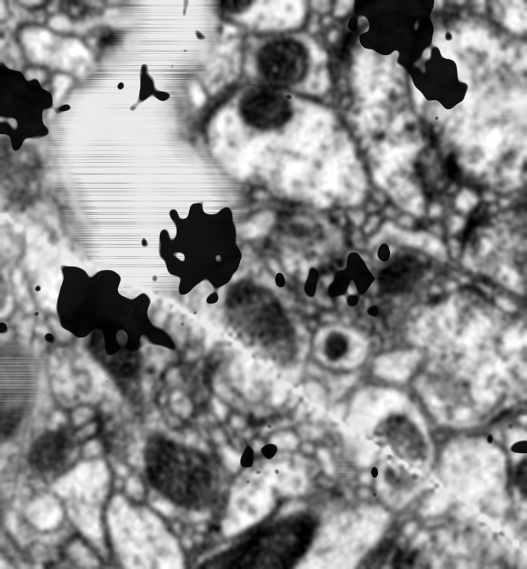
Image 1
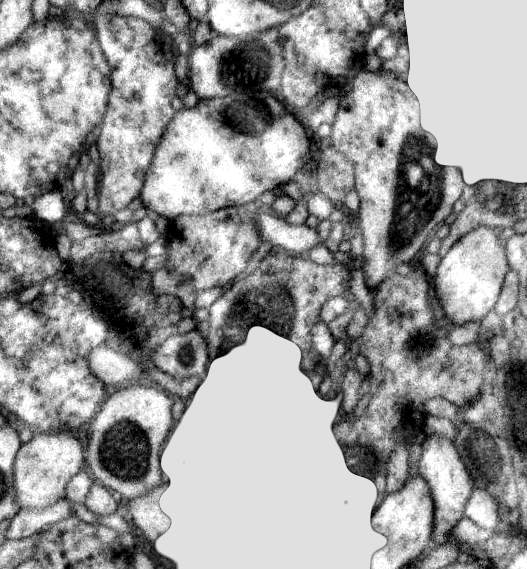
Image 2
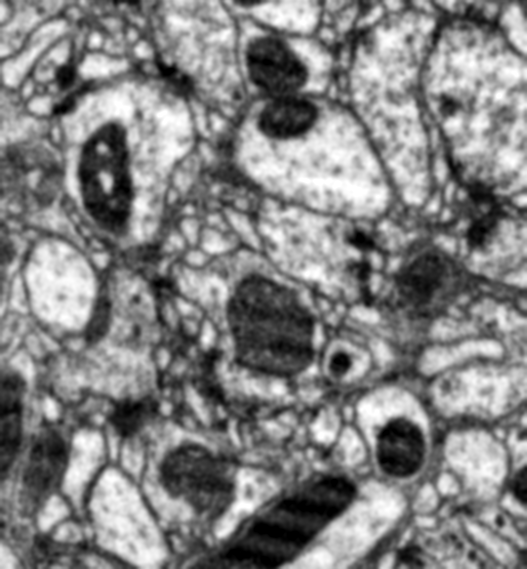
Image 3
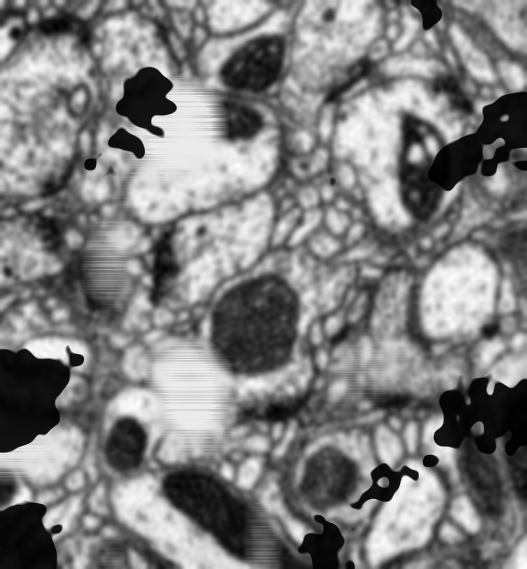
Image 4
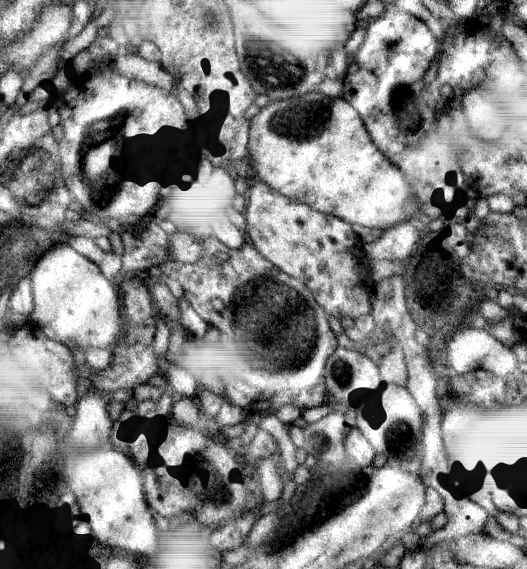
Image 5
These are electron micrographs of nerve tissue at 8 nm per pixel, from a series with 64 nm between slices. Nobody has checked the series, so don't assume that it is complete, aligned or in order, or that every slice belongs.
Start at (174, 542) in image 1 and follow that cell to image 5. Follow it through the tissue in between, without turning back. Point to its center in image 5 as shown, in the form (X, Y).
(107, 486)

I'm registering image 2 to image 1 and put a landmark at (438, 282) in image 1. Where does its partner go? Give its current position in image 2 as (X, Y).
(81, 287)

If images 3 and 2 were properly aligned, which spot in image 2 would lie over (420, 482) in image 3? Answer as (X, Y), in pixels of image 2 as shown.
(106, 482)

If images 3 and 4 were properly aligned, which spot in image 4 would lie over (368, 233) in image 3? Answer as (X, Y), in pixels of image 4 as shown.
(158, 233)

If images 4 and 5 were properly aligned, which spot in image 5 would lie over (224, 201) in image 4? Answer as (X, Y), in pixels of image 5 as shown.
(302, 201)

